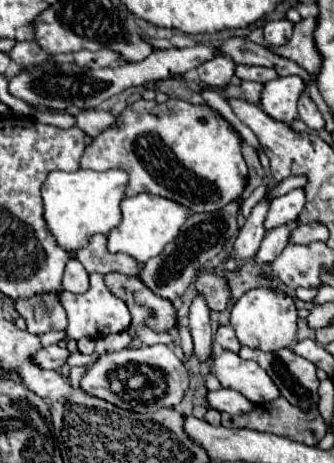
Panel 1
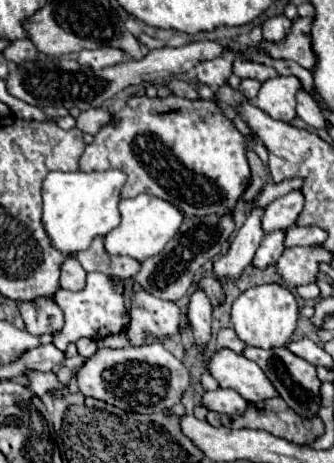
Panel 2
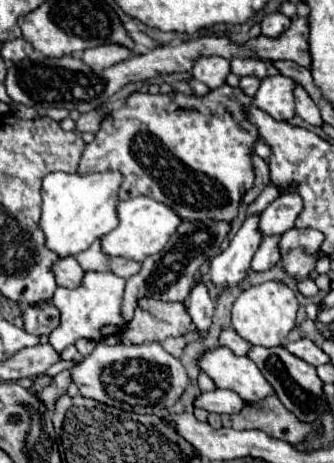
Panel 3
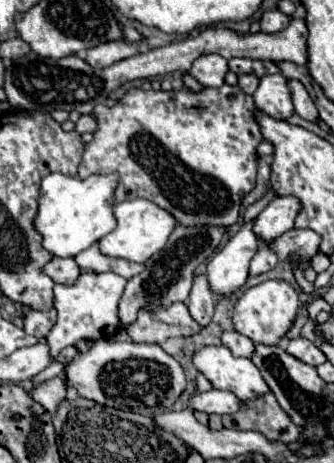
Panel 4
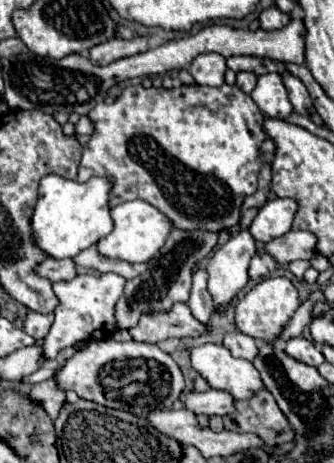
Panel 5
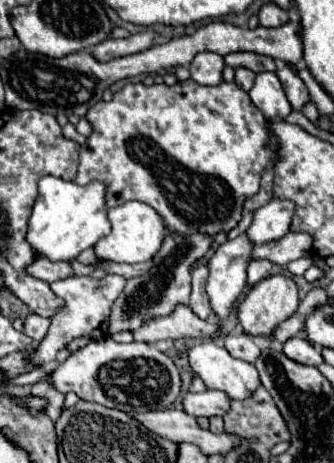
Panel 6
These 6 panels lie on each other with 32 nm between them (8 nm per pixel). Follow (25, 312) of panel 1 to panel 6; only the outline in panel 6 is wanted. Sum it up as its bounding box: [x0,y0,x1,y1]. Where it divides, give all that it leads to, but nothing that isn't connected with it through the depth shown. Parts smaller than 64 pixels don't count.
[24,314,52,344]

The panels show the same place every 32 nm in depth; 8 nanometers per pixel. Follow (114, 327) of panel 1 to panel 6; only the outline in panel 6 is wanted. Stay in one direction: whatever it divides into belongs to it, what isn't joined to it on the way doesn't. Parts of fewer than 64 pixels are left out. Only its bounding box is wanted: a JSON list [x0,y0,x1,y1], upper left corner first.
[36,274,126,366]

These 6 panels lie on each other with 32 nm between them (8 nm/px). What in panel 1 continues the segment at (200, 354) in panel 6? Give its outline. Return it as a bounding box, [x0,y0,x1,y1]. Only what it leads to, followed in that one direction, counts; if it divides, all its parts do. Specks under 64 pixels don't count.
[212,350,280,404]

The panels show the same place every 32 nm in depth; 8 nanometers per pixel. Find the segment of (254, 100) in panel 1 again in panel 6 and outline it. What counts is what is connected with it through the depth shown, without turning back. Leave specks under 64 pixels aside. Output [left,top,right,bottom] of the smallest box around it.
[236,68,256,92]

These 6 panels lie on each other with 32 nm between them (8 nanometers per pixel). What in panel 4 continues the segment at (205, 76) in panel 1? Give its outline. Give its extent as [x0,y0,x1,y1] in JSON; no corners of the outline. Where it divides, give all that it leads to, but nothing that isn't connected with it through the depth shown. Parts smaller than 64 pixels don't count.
[190,54,228,88]

